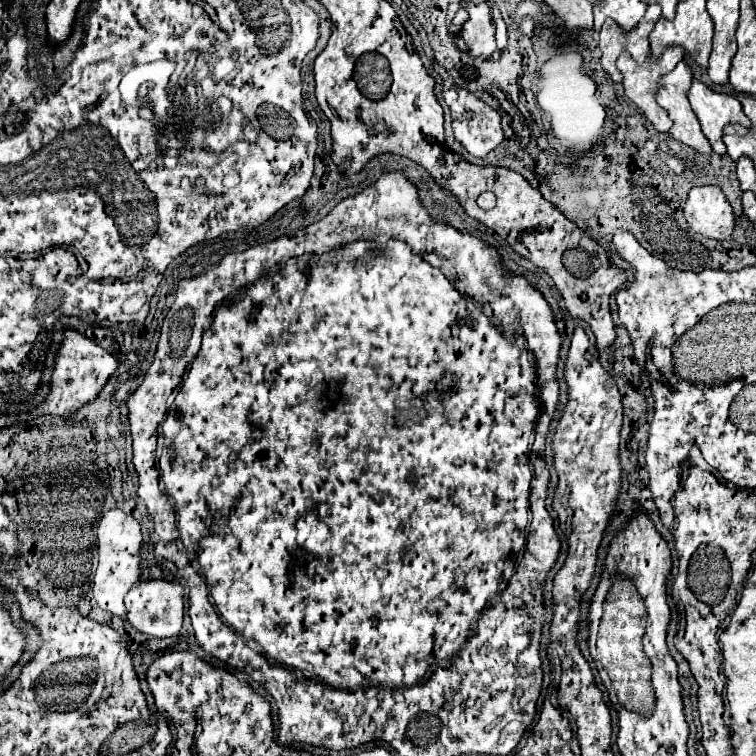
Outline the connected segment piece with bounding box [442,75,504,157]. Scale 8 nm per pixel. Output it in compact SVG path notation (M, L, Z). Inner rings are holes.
M446 75L442 77L442 97L444 97L444 101L448 103L448 107L452 111L454 137L466 147L468 153L472 153L474 157L486 157L490 151L494 151L504 141L504 129L500 125L498 111L494 111L484 101L480 101L474 93L454 85L454 81Z

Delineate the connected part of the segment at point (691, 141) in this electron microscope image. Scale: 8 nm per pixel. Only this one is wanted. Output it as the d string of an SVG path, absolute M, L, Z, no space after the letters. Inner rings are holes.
M682 59L670 73L662 75L662 79L658 81L658 93L654 95L658 105L662 105L670 119L674 121L670 135L680 141L686 143L688 147L700 151L700 153L710 153L710 143L706 141L698 119L686 99L686 89L690 87L692 81L692 69L686 65L686 61Z

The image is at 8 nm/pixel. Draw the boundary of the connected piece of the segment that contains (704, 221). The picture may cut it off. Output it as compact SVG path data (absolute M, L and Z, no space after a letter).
M716 185L694 187L684 203L684 215L696 233L710 239L730 239L736 219L726 195Z

